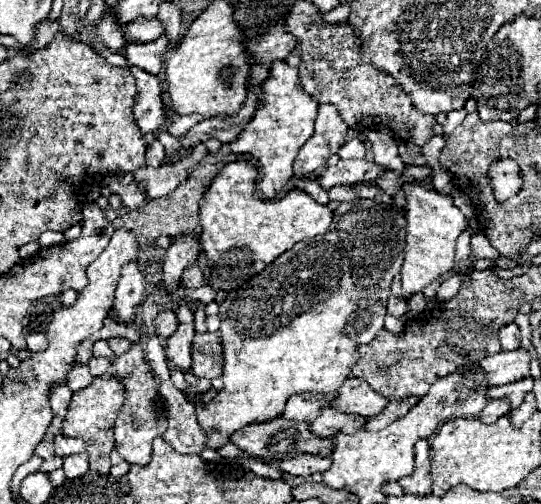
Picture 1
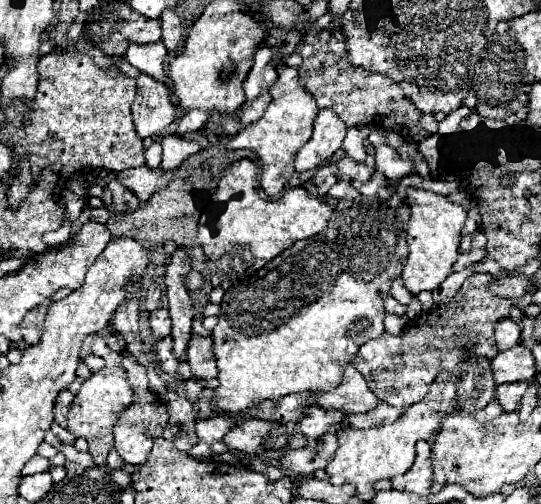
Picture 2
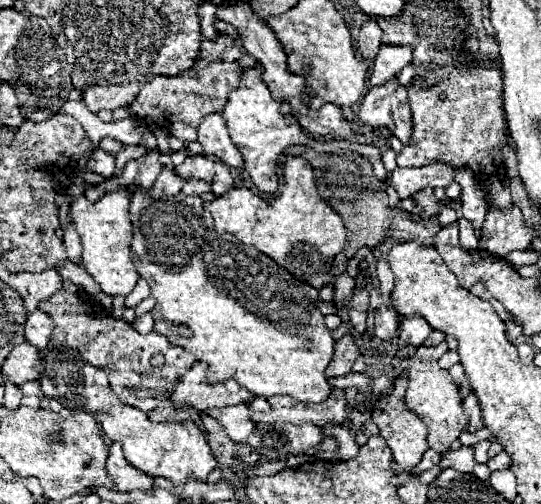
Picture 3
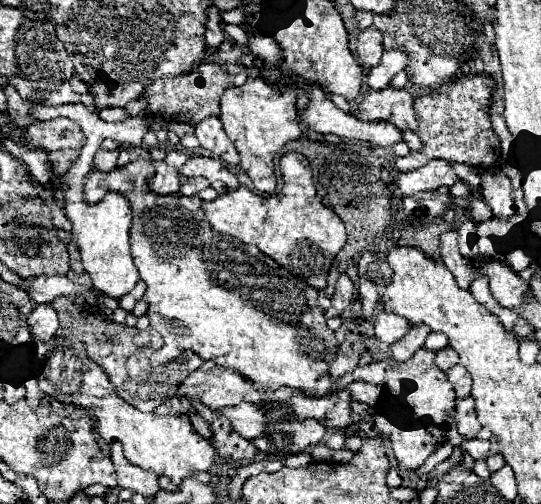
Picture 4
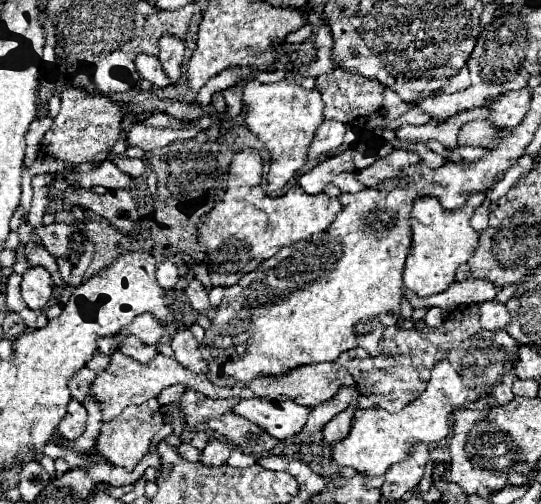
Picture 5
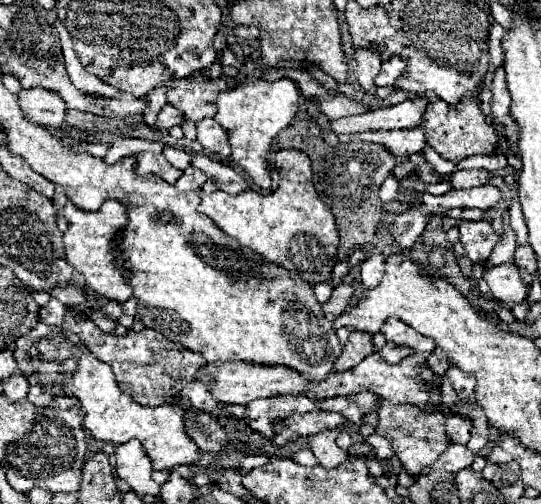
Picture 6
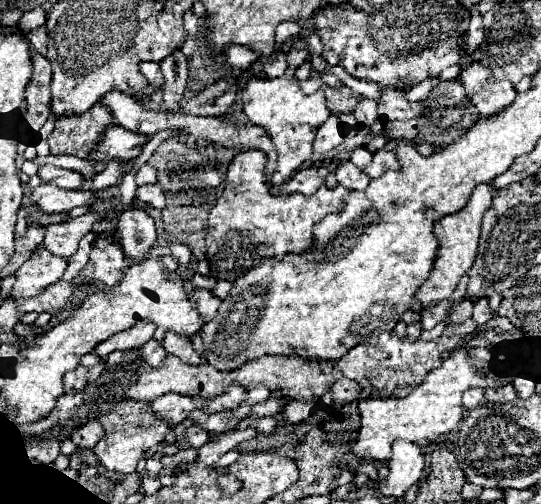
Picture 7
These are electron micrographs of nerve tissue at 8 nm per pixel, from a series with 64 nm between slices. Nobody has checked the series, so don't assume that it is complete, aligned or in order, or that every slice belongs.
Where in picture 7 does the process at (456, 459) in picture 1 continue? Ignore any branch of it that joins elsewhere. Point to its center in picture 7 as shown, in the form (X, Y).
(506, 446)

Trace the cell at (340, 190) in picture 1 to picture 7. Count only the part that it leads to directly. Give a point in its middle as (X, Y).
(347, 175)

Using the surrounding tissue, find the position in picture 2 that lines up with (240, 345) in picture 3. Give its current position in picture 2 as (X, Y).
(300, 345)

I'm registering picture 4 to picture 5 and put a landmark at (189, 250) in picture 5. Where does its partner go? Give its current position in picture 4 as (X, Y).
(351, 250)

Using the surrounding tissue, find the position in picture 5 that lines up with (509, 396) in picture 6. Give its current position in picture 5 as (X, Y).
(31, 396)

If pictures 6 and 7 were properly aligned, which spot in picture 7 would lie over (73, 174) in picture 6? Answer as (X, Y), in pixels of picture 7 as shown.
(467, 174)

